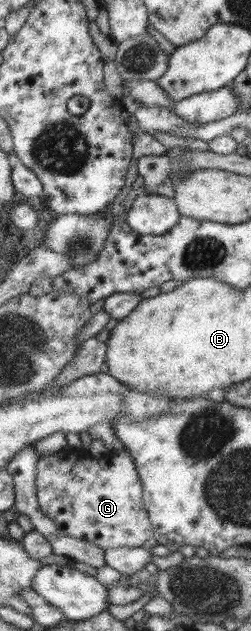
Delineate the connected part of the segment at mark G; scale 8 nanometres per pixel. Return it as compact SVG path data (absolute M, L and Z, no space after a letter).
M68 444L59 452L44 456L38 461L38 501L43 512L72 537L95 543L104 549L141 547L147 540L154 538L155 527L144 507L144 485L140 479L137 462L126 448L121 452L107 451L101 458L95 458L89 450L77 449Z

